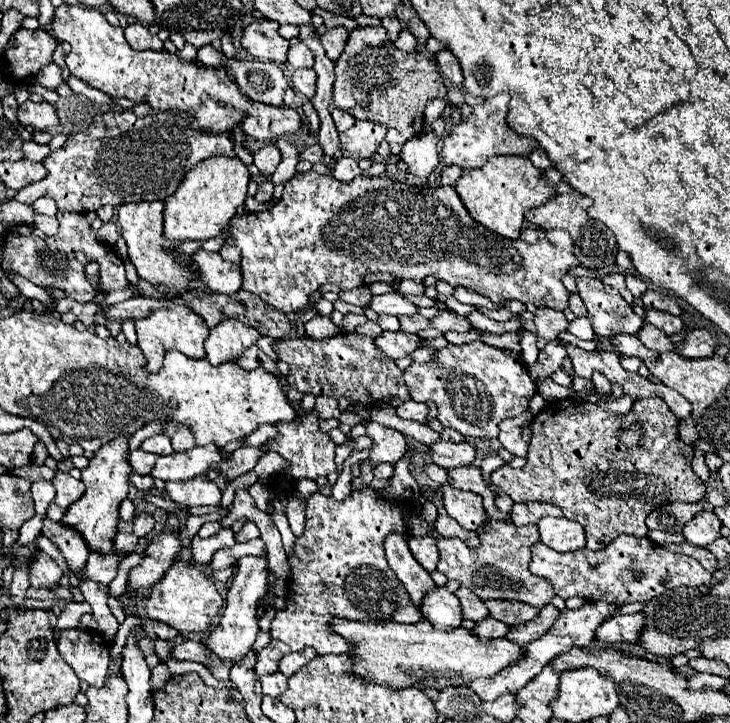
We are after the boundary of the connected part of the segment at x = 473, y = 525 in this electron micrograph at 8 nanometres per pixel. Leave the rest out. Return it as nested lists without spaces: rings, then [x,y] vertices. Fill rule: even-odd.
[[[450,485],[442,487],[444,509],[450,517],[454,517],[464,529],[476,531],[486,521],[486,511],[482,507],[482,497],[470,491],[458,491]]]

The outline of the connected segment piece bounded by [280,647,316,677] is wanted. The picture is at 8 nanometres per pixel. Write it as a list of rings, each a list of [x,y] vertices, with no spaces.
[[[304,649],[300,653],[288,653],[282,661],[280,661],[280,671],[286,675],[286,677],[292,677],[294,671],[298,671],[300,667],[304,667],[308,661],[312,661],[316,657],[316,651],[314,649]]]

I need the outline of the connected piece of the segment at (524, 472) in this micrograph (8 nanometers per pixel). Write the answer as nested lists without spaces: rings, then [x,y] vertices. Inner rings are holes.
[[[658,397],[634,401],[632,409],[626,415],[608,413],[600,405],[588,401],[548,401],[546,407],[530,423],[530,429],[532,439],[528,443],[526,465],[522,469],[512,469],[508,465],[496,469],[492,473],[492,483],[510,495],[512,501],[542,501],[558,505],[566,519],[578,521],[584,527],[586,547],[592,551],[602,549],[620,533],[646,537],[648,527],[644,519],[660,505],[674,501],[696,503],[706,495],[706,483],[692,471],[692,447],[676,437],[676,417]],[[632,425],[638,425],[642,429],[642,441],[638,449],[620,443],[620,433]]]

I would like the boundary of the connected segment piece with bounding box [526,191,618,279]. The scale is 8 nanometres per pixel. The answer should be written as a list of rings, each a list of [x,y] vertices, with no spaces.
[[[566,193],[566,195],[554,195],[546,205],[540,205],[540,207],[534,207],[526,213],[526,221],[532,223],[534,227],[538,229],[566,229],[572,239],[574,239],[574,255],[578,257],[578,261],[584,265],[584,267],[590,267],[590,269],[596,269],[600,279],[612,271],[618,271],[618,265],[616,265],[616,253],[618,253],[618,245],[616,245],[616,239],[612,235],[612,231],[602,223],[602,221],[594,221],[586,215],[586,209],[592,205],[592,199],[582,195],[582,193]]]

